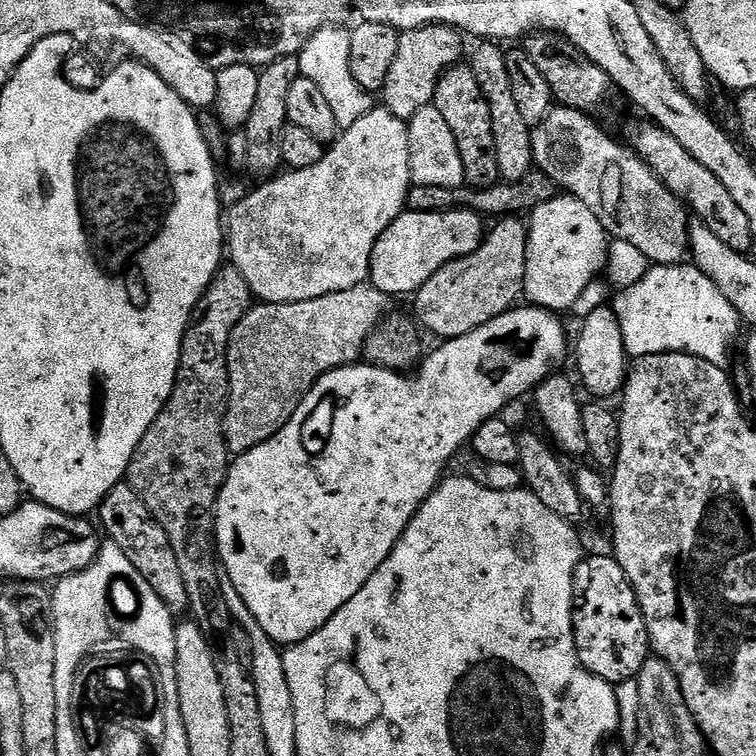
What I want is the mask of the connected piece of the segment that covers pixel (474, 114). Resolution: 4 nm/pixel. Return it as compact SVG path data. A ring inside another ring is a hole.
M461 62L454 68L449 68L440 79L436 91L435 107L450 122L457 140L460 142L460 153L464 156L464 175L467 183L473 189L489 188L501 179L499 168L495 164L493 149L493 133L491 120L491 106L481 77L474 67Z

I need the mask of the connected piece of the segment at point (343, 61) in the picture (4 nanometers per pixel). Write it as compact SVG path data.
M329 26L318 30L309 40L304 41L304 48L298 53L300 61L300 75L310 78L310 82L318 82L322 94L330 106L334 106L334 114L341 126L358 122L366 113L372 111L373 93L364 88L354 78L351 66L352 32L344 26Z

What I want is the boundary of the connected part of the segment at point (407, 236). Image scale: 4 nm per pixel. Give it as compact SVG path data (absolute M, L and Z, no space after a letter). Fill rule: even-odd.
M449 208L440 212L405 211L402 216L404 232L393 226L384 232L375 246L370 282L390 298L408 296L420 291L442 266L459 256L469 256L486 239L485 217L471 208Z

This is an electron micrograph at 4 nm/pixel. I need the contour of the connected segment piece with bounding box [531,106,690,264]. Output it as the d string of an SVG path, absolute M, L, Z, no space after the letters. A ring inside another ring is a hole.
M556 106L549 111L548 115L543 120L535 125L532 133L532 148L535 167L539 171L547 173L548 176L554 178L557 185L564 189L567 193L575 196L576 199L583 201L584 204L589 204L592 208L599 210L605 217L613 216L616 219L616 224L620 227L619 235L623 239L634 242L634 246L638 246L640 250L648 255L649 261L656 264L679 264L689 255L690 252L690 223L688 224L688 216L690 217L689 209L686 207L685 201L681 199L677 193L668 189L667 184L661 182L659 176L653 172L649 164L645 164L640 159L639 155L631 147L623 148L618 141L612 136L607 136L602 129L599 128L597 121L589 116L587 112L579 112L577 108L569 108L567 106Z

